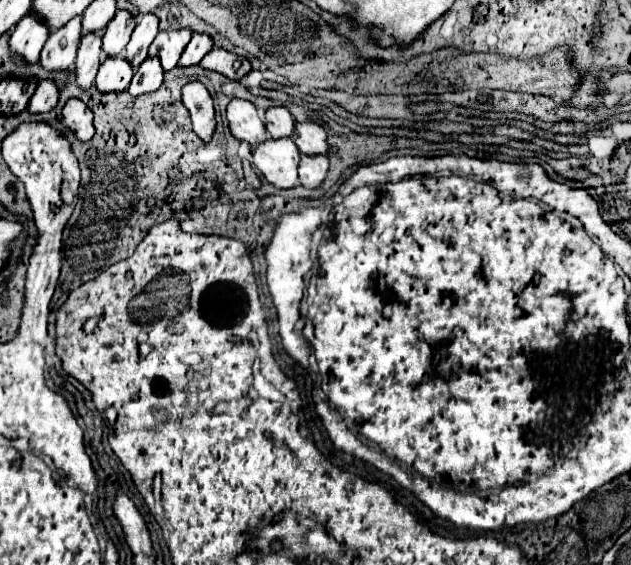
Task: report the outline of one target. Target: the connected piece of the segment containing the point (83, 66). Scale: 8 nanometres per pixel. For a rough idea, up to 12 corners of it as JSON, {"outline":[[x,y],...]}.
{"outline":[[84,34],[76,58],[76,84],[90,88],[106,52],[102,34]]}

